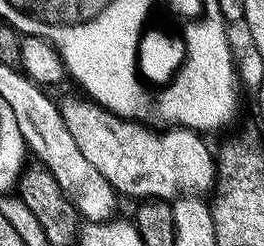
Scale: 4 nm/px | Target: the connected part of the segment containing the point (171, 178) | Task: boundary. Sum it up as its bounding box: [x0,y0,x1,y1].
[60,96,218,203]

